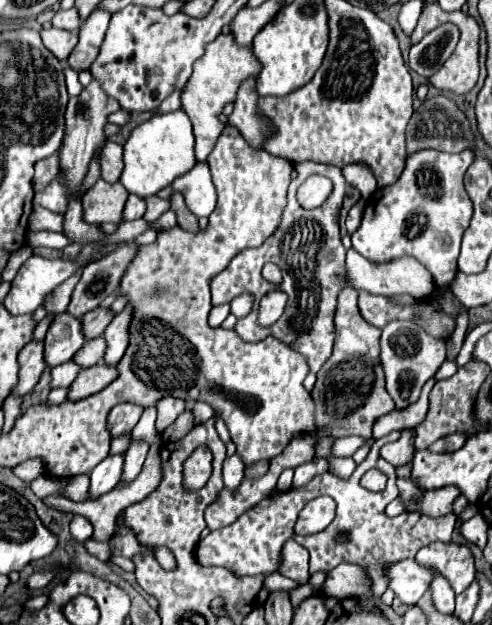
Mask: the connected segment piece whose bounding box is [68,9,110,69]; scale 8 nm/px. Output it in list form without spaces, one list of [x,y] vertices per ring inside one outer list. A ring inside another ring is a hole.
[[[96,9],[84,21],[84,25],[80,27],[80,41],[68,57],[68,65],[72,69],[88,69],[92,65],[92,61],[96,59],[96,53],[100,49],[100,43],[106,35],[108,23],[110,23],[108,11],[100,11],[100,9]]]

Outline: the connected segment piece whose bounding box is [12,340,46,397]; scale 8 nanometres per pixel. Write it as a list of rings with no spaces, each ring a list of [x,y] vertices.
[[[31,341],[18,354],[18,365],[20,365],[20,379],[16,389],[12,389],[12,395],[26,395],[34,389],[38,383],[42,371],[46,369],[44,365],[44,342]]]

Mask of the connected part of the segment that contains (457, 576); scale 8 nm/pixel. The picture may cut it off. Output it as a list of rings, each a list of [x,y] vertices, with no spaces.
[[[430,543],[416,553],[416,561],[448,579],[456,593],[462,593],[476,577],[474,557],[466,545]]]

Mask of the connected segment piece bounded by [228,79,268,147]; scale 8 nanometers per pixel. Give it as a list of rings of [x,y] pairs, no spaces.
[[[246,79],[236,95],[234,111],[228,117],[228,125],[236,127],[244,135],[244,139],[248,139],[250,145],[262,147],[264,135],[268,131],[266,127],[268,121],[256,115],[256,101],[258,101],[258,93],[254,87],[254,79]]]

